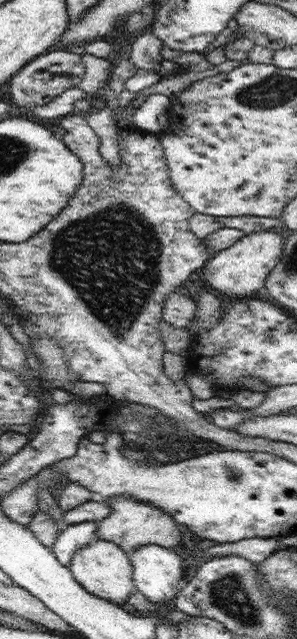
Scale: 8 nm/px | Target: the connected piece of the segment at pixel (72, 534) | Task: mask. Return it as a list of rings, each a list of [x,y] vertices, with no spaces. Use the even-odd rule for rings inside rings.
[[[92,521],[65,526],[51,548],[58,562],[62,566],[69,567],[74,552],[90,544],[96,537],[98,528],[98,524]]]

